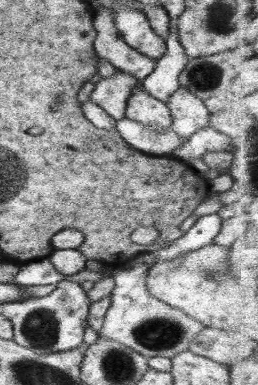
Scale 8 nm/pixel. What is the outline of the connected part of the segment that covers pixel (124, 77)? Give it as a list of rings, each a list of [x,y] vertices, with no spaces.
[[[117,70],[112,77],[104,77],[95,84],[89,101],[106,111],[110,118],[120,121],[125,119],[128,99],[130,94],[140,86],[140,81],[134,75]]]

